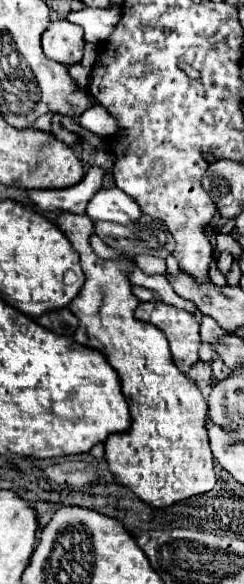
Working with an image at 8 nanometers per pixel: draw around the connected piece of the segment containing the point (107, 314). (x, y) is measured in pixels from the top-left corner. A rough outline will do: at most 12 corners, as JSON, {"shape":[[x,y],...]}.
{"shape":[[87,215],[75,341],[107,355],[133,419],[109,469],[151,507],[211,491],[207,403],[133,315],[135,257],[101,259]]}

